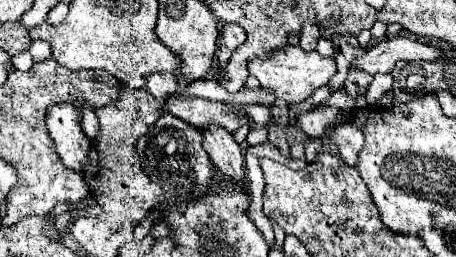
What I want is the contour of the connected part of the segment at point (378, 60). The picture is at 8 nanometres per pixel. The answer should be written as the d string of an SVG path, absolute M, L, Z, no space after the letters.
M390 38L364 50L364 54L356 56L350 68L364 70L374 76L376 72L392 72L398 60L436 60L438 56L440 56L440 50L426 46L418 40Z

